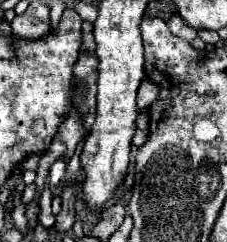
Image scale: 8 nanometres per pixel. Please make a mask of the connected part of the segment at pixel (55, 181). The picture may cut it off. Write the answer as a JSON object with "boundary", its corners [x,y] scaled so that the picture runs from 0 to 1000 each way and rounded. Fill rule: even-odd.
{"boundary":[[[251,661],[220,694],[216,711],[216,764],[233,814],[269,814],[273,785],[256,781],[256,764],[273,752],[291,702],[291,674],[282,661]]]}

